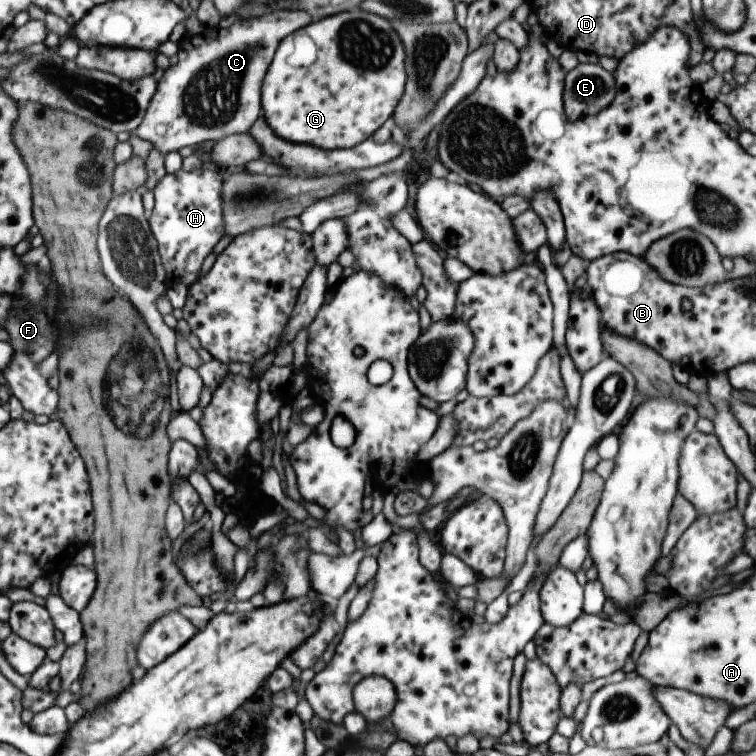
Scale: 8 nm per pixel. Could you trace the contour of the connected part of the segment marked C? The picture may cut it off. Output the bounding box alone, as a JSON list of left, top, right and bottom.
[133,10,311,155]

